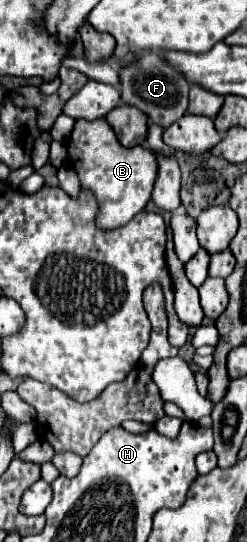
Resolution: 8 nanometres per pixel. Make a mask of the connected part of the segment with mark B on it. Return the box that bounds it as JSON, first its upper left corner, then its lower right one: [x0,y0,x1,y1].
[68,118,158,228]

